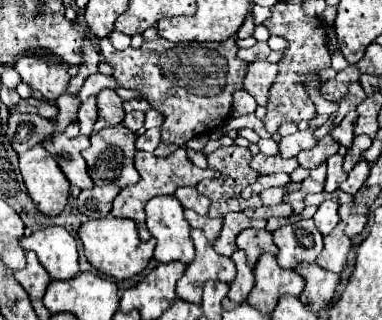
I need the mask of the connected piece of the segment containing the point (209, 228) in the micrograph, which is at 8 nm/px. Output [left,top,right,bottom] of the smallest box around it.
[185,211,223,243]

